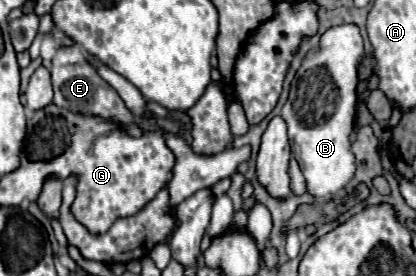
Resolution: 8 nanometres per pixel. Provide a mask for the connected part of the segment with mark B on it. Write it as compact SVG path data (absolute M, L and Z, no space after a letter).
M342 24L326 30L320 38L320 48L312 50L296 72L288 102L280 112L288 126L292 156L306 178L308 194L316 200L332 200L356 172L356 158L350 150L348 136L356 116L356 84L362 50L364 42L358 26Z

